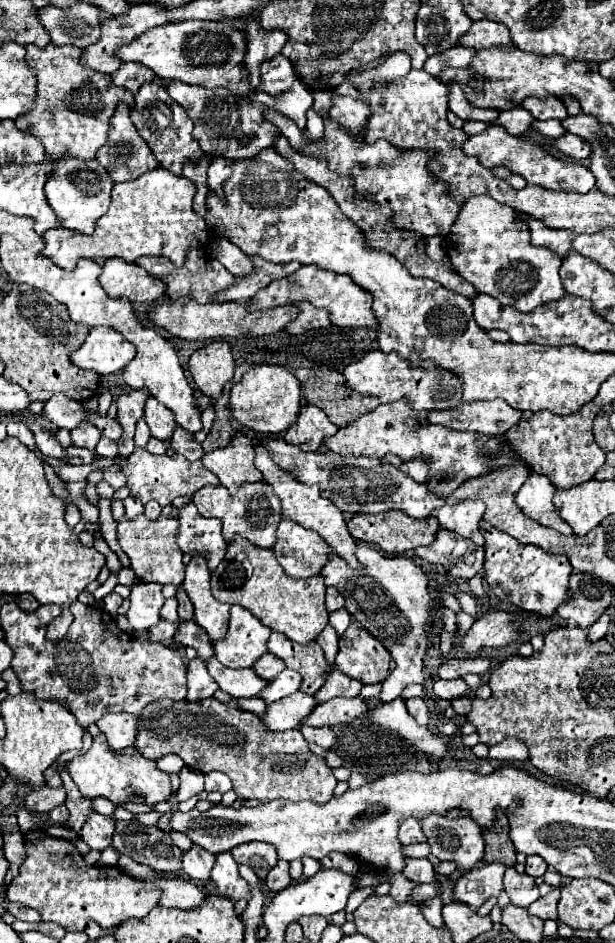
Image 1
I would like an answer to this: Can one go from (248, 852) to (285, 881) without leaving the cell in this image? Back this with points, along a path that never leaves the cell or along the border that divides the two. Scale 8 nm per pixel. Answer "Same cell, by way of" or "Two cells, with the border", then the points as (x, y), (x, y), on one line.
Two cells, with the border (263, 882), (267, 878), (269, 871), (271, 871), (271, 869), (273, 869), (273, 867), (275, 867), (275, 865), (280, 860)

